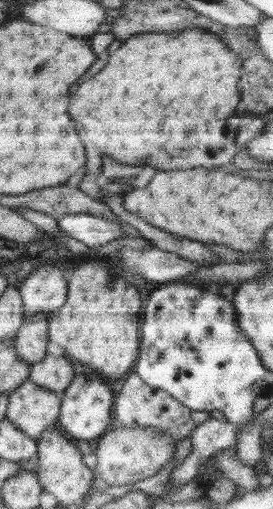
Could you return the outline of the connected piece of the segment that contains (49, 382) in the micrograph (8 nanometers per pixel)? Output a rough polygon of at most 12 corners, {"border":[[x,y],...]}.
{"border":[[49,354],[28,380],[61,394],[75,375],[65,355]]}

